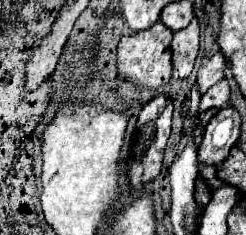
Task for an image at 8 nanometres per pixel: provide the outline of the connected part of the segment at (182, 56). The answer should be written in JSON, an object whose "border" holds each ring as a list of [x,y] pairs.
{"border":[[[192,19],[192,23],[186,29],[174,33],[172,43],[170,43],[172,65],[174,65],[174,71],[180,79],[186,79],[192,73],[194,59],[198,53],[198,43],[200,43],[198,19]]]}

